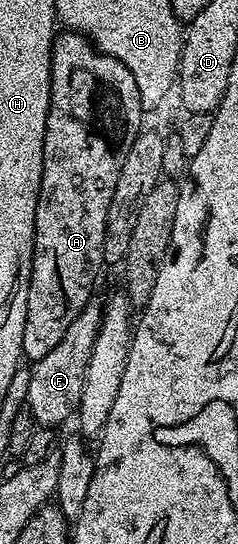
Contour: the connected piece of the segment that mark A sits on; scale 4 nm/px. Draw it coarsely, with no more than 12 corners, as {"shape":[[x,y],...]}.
{"shape":[[56,36],[21,346],[94,298],[143,130],[127,65]]}

